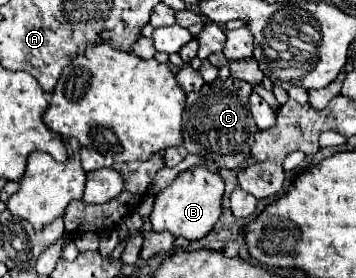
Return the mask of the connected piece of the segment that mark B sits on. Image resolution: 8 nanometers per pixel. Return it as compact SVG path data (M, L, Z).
M194 166L176 176L176 180L156 194L154 210L150 214L152 230L168 230L172 236L184 236L186 240L204 238L216 224L222 214L222 194L224 182L216 172L210 172L206 166Z

